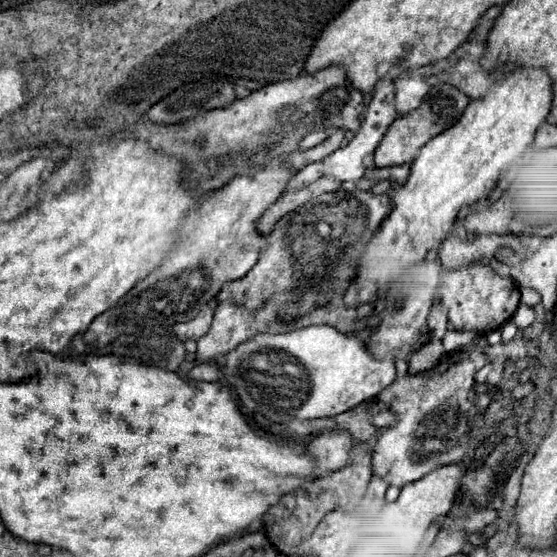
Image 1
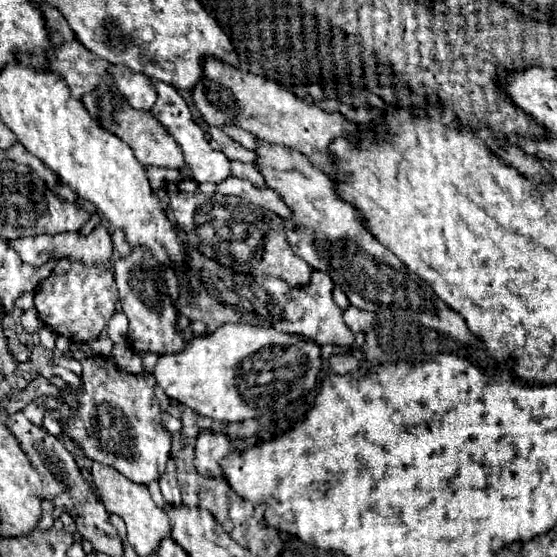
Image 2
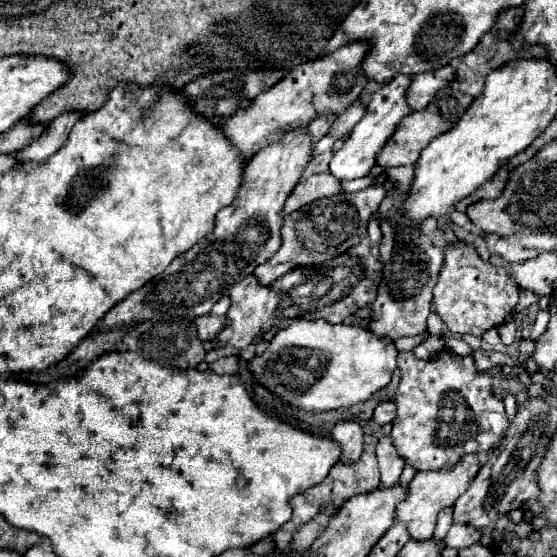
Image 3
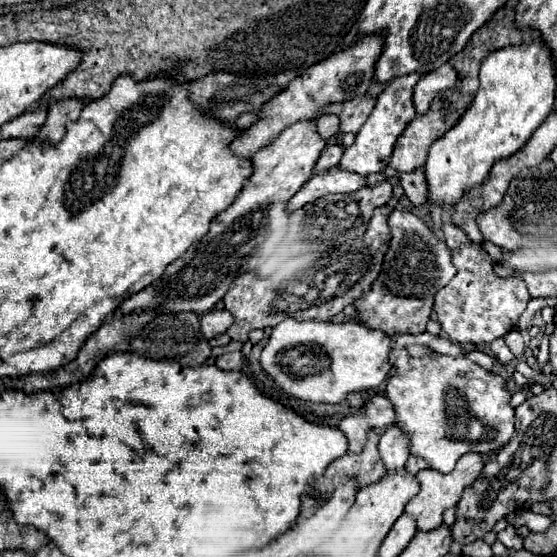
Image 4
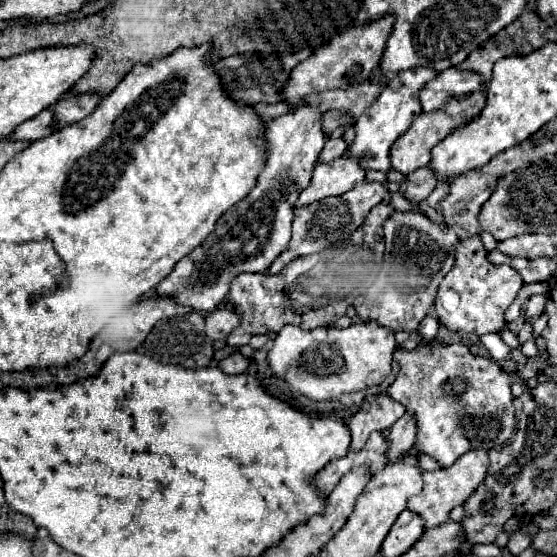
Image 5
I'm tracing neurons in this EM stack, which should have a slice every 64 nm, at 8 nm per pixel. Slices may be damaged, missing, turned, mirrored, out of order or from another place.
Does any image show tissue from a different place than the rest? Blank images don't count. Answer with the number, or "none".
none

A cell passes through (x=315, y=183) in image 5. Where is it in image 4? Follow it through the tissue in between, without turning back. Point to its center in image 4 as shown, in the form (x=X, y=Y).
(x=333, y=181)

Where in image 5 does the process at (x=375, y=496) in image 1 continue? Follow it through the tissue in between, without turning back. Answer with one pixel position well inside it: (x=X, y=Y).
(x=402, y=438)

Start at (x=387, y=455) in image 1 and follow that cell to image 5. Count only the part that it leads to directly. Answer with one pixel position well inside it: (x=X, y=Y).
(x=463, y=402)

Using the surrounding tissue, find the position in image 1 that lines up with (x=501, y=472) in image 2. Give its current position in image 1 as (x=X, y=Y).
(x=57, y=472)

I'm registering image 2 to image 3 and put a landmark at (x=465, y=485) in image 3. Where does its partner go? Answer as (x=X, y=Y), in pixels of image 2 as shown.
(x=100, y=490)

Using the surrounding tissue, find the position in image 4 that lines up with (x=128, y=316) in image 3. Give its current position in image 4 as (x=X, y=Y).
(x=126, y=316)

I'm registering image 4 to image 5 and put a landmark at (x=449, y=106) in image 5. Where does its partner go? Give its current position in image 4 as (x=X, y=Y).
(x=445, y=106)

